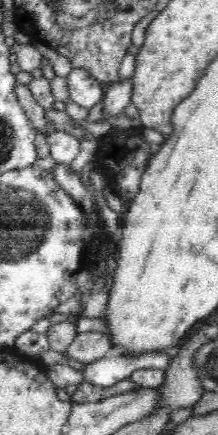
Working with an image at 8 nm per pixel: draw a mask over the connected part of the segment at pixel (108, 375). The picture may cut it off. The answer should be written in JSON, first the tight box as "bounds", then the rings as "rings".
{"bounds":[81,353,171,387],"rings":[[[166,353],[144,354],[138,358],[121,358],[112,354],[100,360],[86,363],[81,373],[84,381],[109,387],[120,380],[128,379],[135,370],[144,368],[165,370],[170,362],[171,358]]]}

